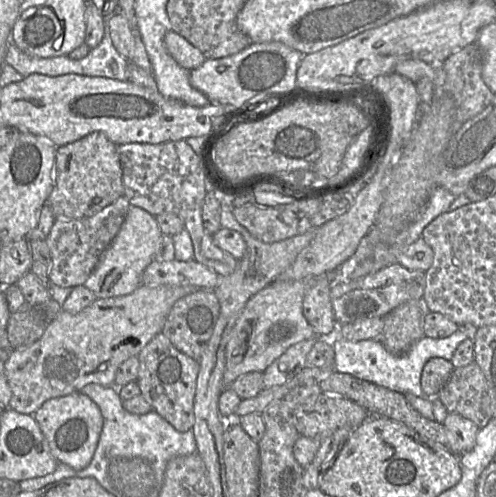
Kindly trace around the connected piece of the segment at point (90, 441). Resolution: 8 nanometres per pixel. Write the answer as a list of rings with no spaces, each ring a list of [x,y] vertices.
[[[75,392],[67,396],[52,398],[43,403],[33,417],[59,464],[81,470],[90,463],[103,427],[101,411],[90,397],[81,392]]]

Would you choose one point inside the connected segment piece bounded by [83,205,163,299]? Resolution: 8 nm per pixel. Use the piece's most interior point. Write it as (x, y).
(119, 271)

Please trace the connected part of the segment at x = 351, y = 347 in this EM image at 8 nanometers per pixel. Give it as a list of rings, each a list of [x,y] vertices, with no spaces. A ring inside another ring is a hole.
[[[461,328],[446,338],[423,337],[401,355],[390,353],[379,339],[358,342],[348,341],[340,337],[329,339],[331,339],[335,351],[334,371],[352,375],[402,394],[411,393],[418,397],[425,397],[421,388],[421,374],[425,363],[432,358],[451,360],[457,347],[469,337],[470,332]]]

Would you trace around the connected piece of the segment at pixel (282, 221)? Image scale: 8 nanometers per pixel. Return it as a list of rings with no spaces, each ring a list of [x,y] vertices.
[[[250,204],[233,209],[235,219],[256,239],[274,243],[297,234],[299,218],[277,207]]]

